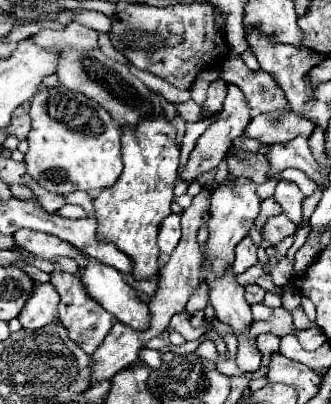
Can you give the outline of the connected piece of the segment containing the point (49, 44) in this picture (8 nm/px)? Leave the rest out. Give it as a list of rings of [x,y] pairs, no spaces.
[[[75,21],[65,25],[65,29],[41,29],[29,39],[35,41],[35,45],[41,45],[43,49],[53,49],[55,53],[63,49],[95,49],[97,47],[97,31],[83,27]]]

